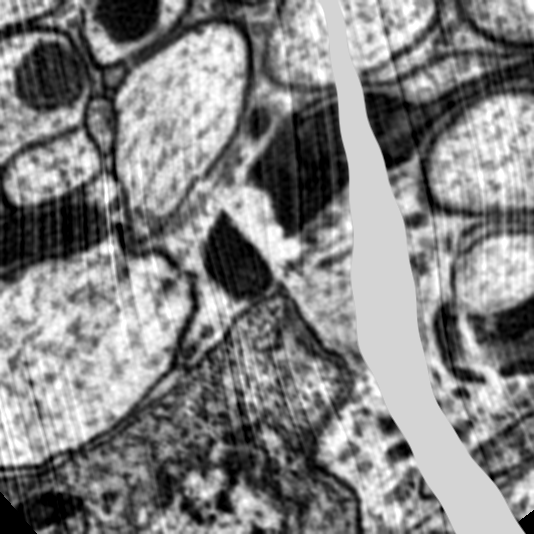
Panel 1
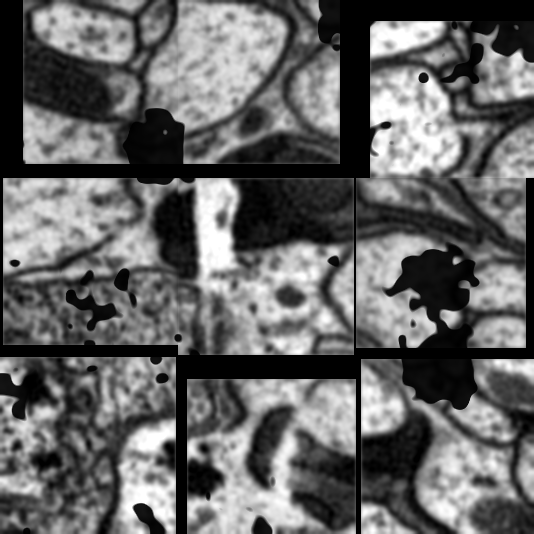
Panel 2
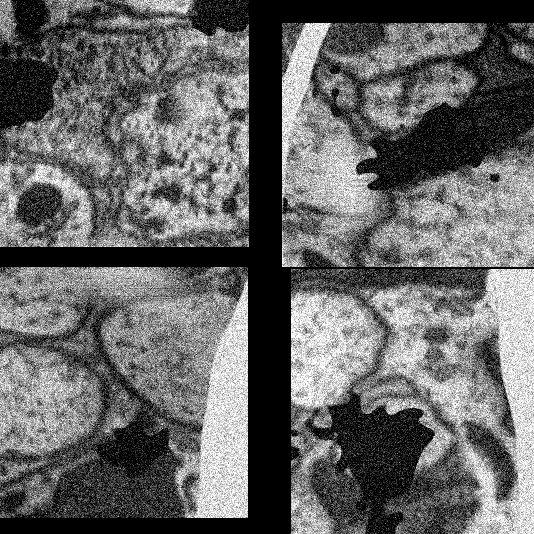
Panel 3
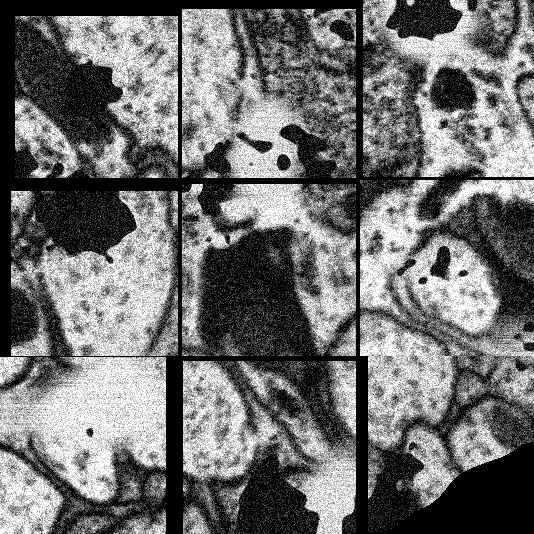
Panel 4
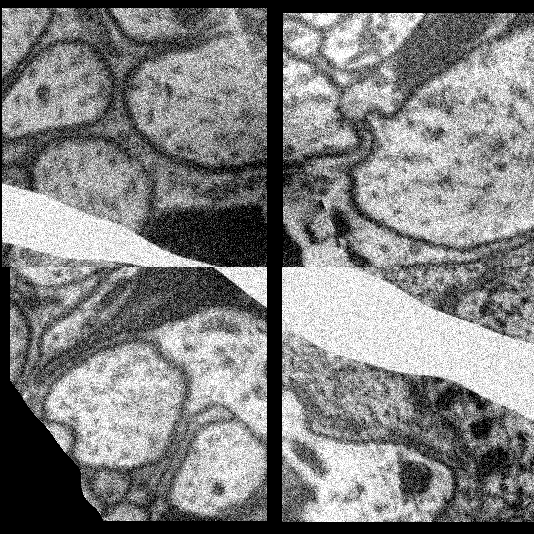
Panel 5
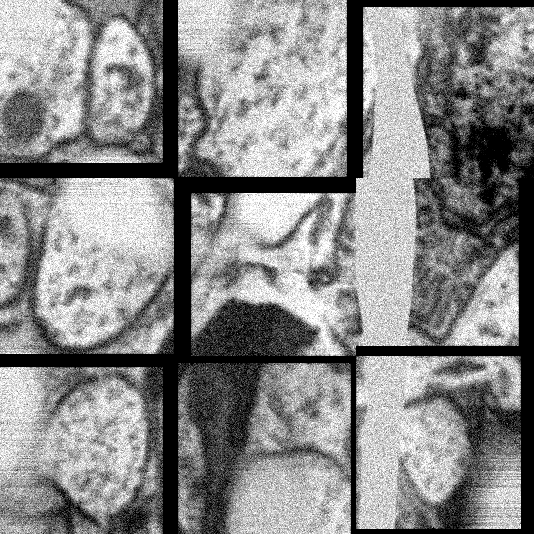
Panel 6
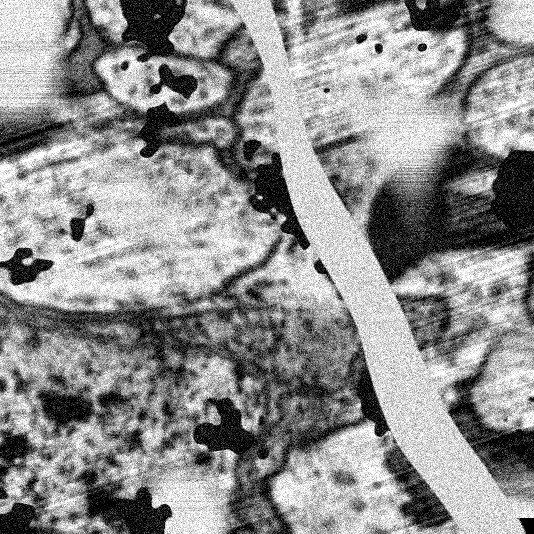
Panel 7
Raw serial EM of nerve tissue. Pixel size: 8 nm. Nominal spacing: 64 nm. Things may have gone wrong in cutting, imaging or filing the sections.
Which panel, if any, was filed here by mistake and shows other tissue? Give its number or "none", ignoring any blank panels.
none

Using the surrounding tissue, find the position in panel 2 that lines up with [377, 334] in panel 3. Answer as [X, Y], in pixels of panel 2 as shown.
[349, 291]

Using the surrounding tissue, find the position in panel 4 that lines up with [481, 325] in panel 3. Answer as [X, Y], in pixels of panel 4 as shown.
[317, 218]

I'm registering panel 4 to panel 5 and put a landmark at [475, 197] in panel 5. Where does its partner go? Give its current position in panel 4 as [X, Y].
[191, 45]

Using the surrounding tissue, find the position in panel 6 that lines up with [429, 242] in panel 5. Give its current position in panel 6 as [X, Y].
[311, 166]

